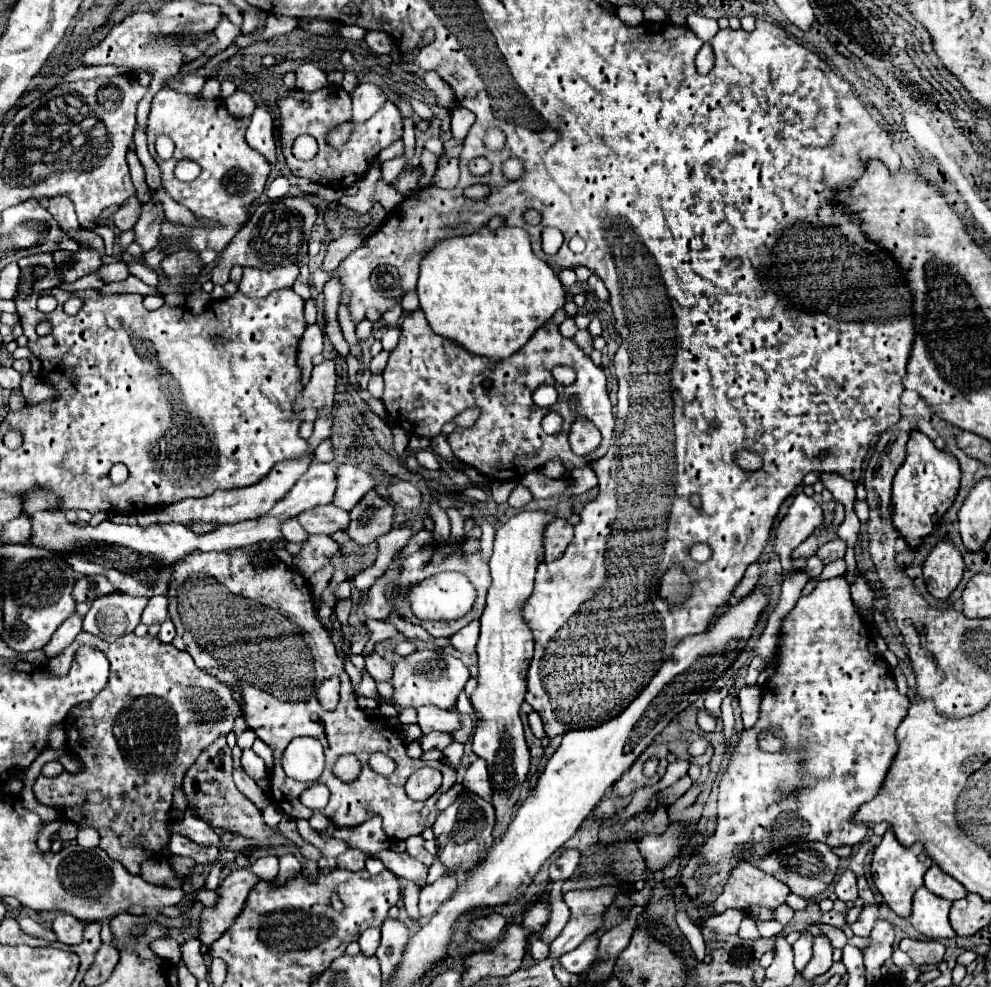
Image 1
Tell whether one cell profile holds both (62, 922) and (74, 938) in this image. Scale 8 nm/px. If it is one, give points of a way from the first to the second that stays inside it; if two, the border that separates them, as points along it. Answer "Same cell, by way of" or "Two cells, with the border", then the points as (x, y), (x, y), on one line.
Same cell, by way of (71, 940)

